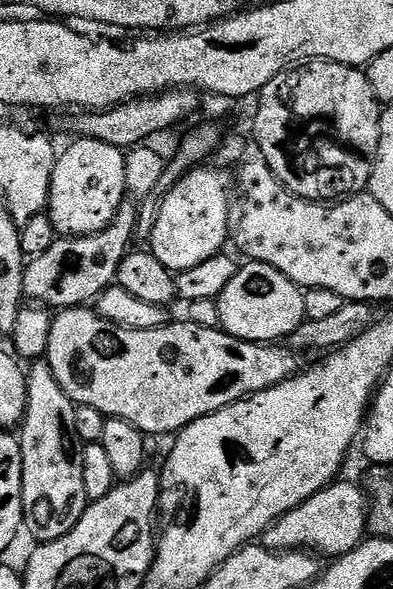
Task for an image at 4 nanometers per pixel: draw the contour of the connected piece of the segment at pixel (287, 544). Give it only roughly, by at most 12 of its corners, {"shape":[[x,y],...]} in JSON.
{"shape":[[335,480],[260,544],[340,558],[368,533],[361,484]]}

